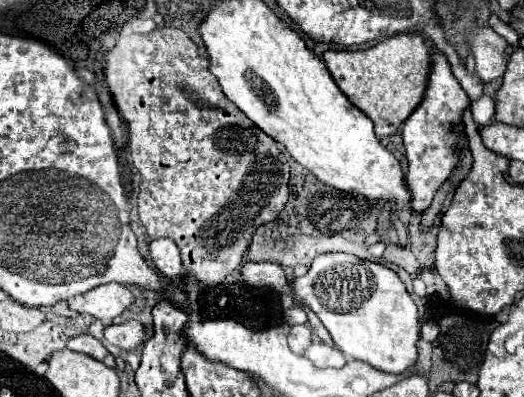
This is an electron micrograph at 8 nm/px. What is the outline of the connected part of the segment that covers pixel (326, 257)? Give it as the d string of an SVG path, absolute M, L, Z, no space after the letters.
M331 252L331 254L321 254L313 260L313 266L309 272L301 278L295 278L291 282L295 290L295 306L299 302L305 302L311 306L311 310L317 314L317 318L323 322L327 332L331 334L335 346L349 358L361 360L371 364L373 368L387 372L387 374L403 374L407 372L415 360L417 360L417 342L421 340L421 328L419 328L419 318L417 318L417 304L409 296L405 284L401 278L371 260L359 260L353 254L343 254L343 252Z

